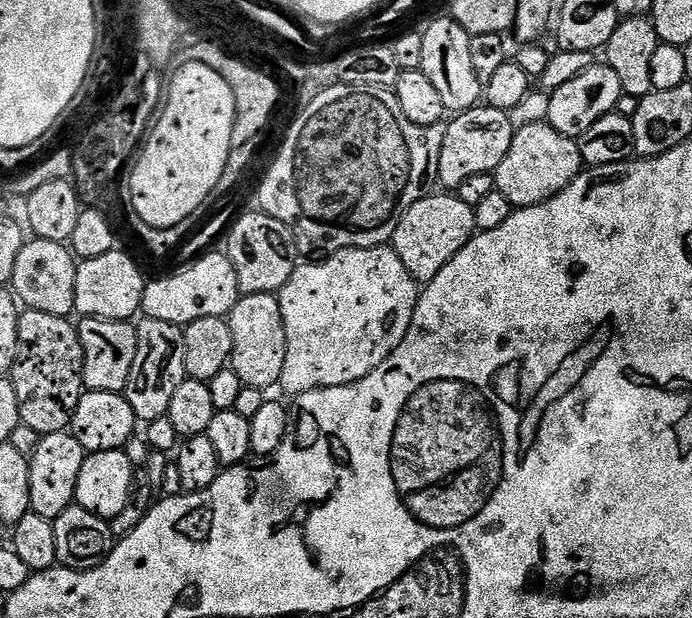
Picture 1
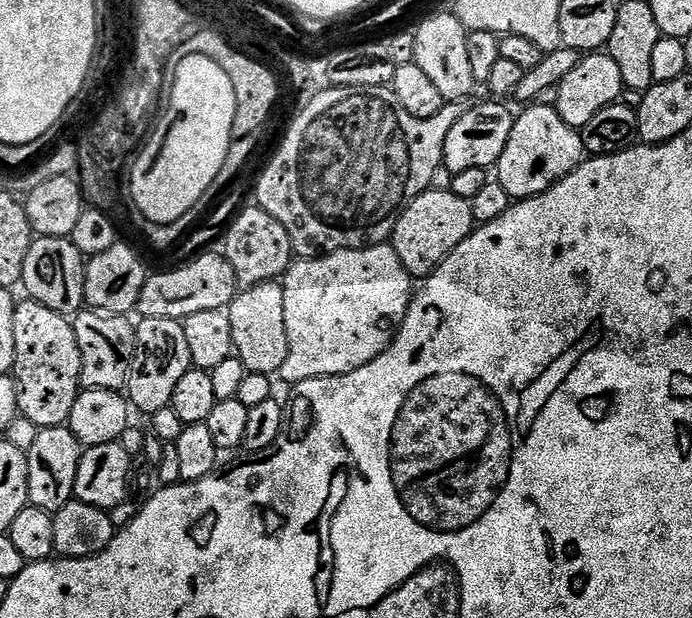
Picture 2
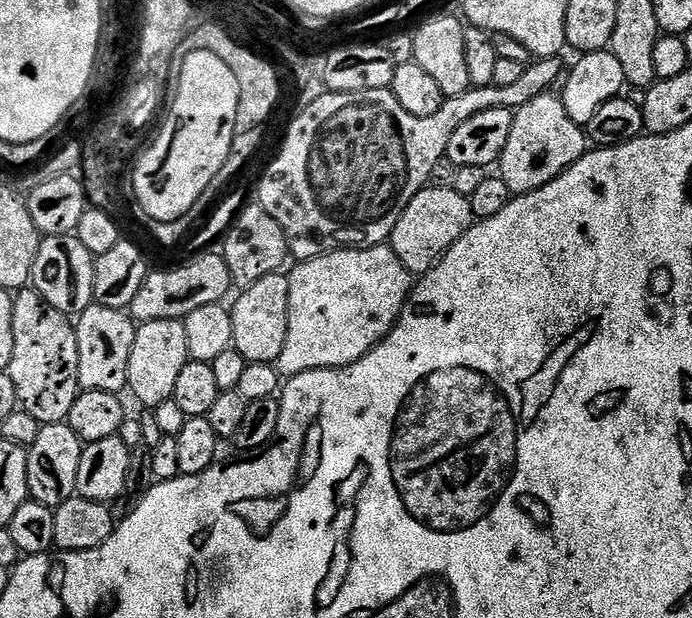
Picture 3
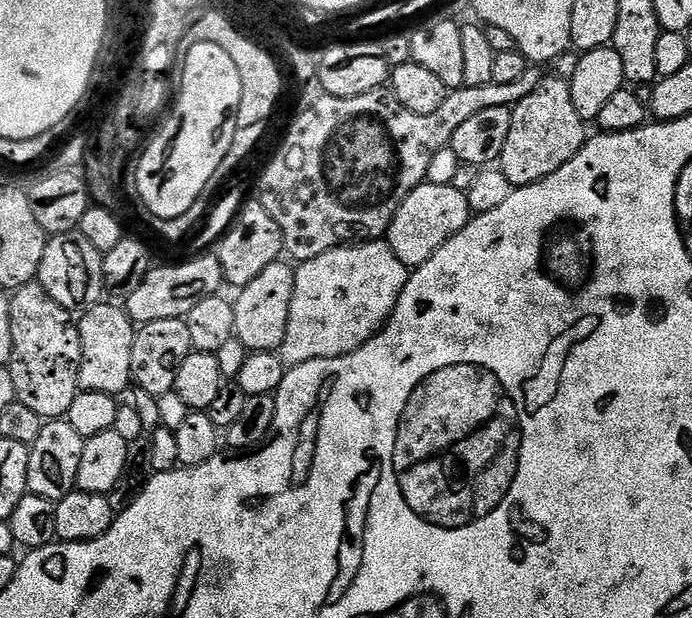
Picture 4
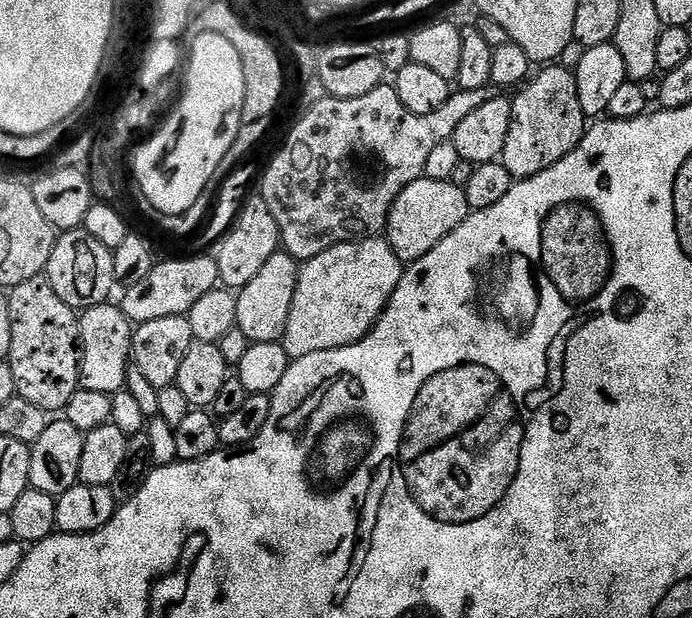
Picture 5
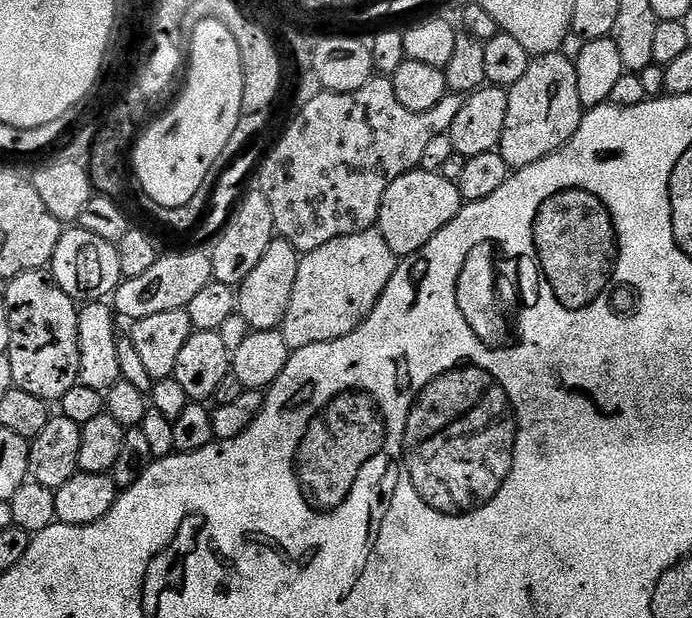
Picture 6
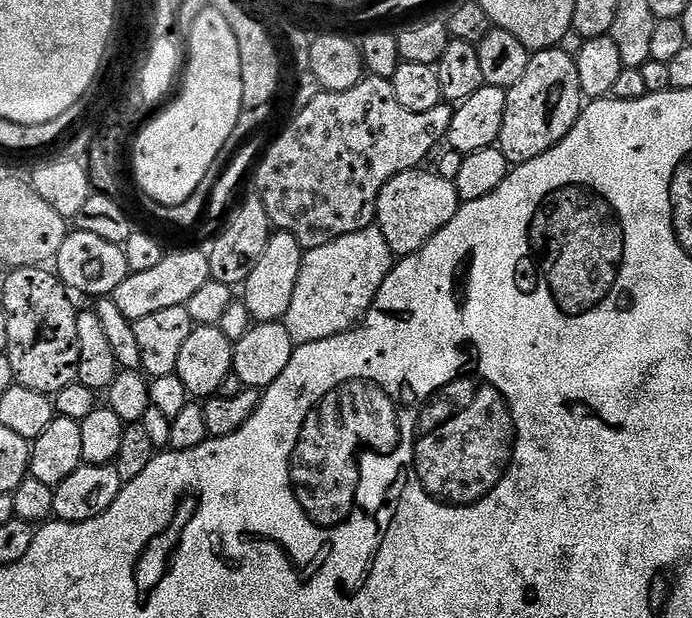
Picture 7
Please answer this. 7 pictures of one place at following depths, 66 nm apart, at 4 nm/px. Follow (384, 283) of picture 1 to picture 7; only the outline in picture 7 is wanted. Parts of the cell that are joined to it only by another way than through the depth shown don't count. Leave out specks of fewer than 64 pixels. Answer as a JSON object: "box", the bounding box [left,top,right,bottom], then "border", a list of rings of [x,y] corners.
{"box":[282,226,394,346],"border":[[[373,226],[346,234],[326,246],[309,248],[302,258],[302,274],[282,323],[296,346],[334,338],[357,327],[374,302],[382,282],[392,273],[394,257],[380,229]]]}

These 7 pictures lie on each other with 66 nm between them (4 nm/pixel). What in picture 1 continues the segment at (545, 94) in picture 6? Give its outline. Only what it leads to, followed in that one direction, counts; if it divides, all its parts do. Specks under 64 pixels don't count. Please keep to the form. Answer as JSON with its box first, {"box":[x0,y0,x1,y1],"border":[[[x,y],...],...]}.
{"box":[496,122,584,209],"border":[[[546,122],[522,126],[516,129],[506,158],[496,167],[496,191],[506,194],[513,209],[538,206],[566,190],[584,167],[579,143],[573,137],[560,134]]]}

